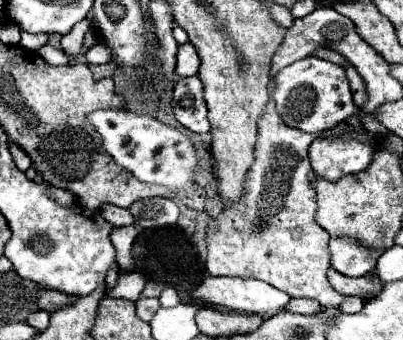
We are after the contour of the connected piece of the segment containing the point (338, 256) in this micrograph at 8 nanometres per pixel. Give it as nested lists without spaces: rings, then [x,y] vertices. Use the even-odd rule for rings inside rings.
[[[331,237],[329,241],[331,251],[331,267],[347,277],[363,277],[365,273],[375,269],[375,263],[383,251],[365,249],[351,239]]]

